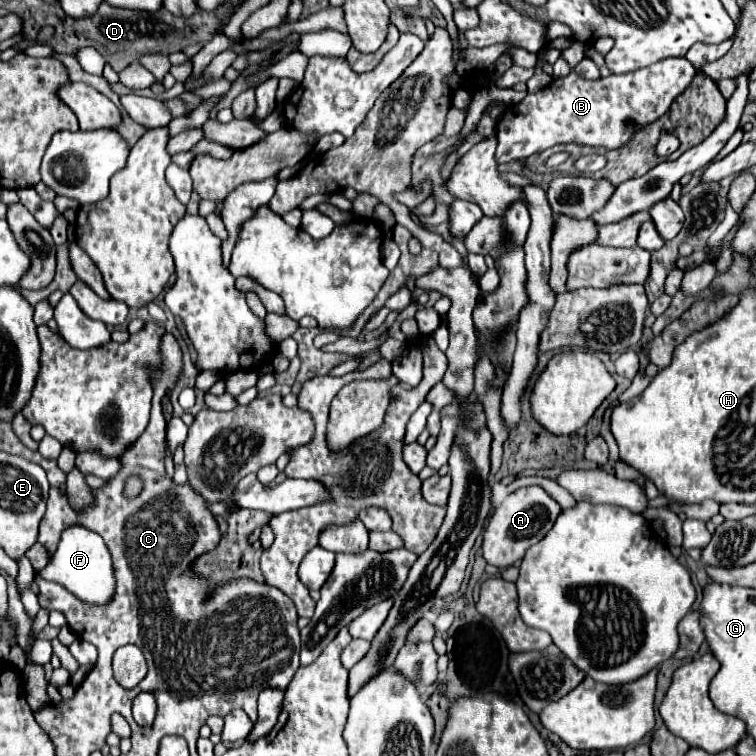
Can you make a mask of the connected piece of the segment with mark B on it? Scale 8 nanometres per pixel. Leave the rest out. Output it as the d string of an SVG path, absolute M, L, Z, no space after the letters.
M669 57L663 61L657 61L651 67L637 69L635 73L627 75L609 75L607 79L597 79L597 81L585 81L573 71L567 77L553 79L545 89L537 93L527 93L527 97L517 103L505 107L499 123L497 123L497 151L495 159L497 163L509 163L517 159L527 159L535 153L541 153L557 143L583 143L583 145L593 145L593 147L607 147L607 149L617 149L623 143L629 141L631 137L631 127L627 127L627 121L635 121L637 125L647 125L655 119L659 119L673 99L685 91L685 87L691 83L695 75L695 67L689 63L685 57Z

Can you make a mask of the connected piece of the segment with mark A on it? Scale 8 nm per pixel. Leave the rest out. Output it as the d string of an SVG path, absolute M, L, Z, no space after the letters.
M529 485L513 491L499 509L493 511L487 531L483 535L483 557L487 563L501 569L515 565L523 559L525 551L541 541L553 527L555 519L561 513L561 505L539 485Z

